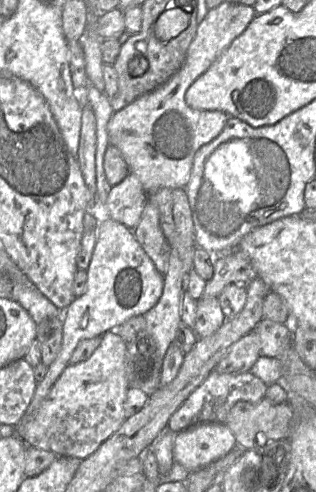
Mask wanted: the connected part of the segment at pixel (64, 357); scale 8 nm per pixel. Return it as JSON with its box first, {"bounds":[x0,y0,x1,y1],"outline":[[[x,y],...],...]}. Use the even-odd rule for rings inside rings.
{"bounds":[25,217,164,419],"outline":[[[109,217],[98,225],[95,247],[86,272],[84,294],[76,297],[66,310],[60,310],[64,311],[62,346],[45,377],[37,384],[25,413],[28,419],[36,415],[41,403],[69,365],[70,358],[81,340],[102,337],[130,318],[144,315],[156,305],[163,292],[164,275],[156,269],[153,261],[136,240],[133,231]]]}

